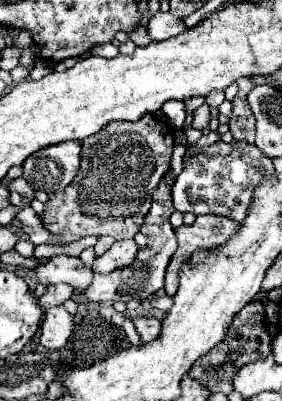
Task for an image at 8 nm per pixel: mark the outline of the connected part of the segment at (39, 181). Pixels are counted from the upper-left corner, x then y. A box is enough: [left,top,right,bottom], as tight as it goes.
[23,141,81,193]

